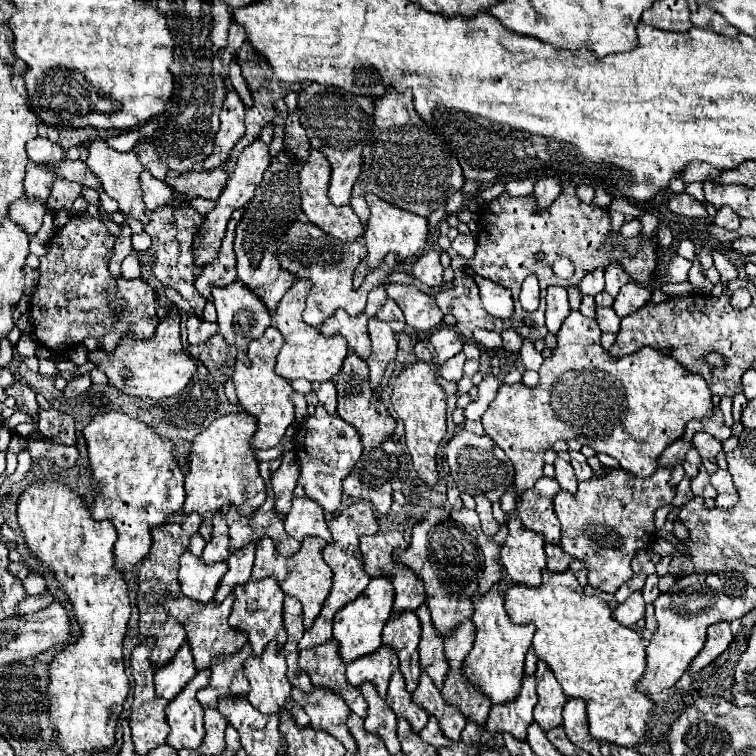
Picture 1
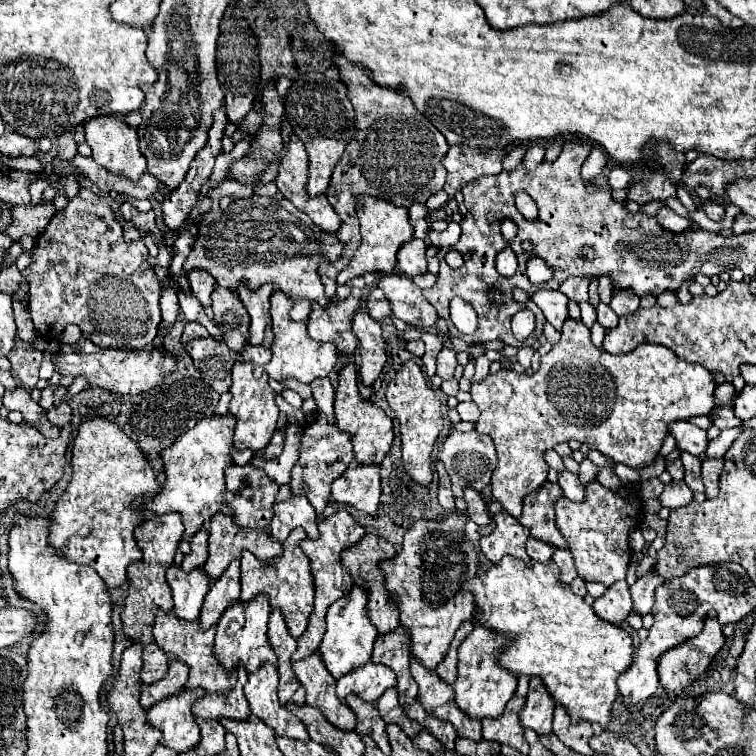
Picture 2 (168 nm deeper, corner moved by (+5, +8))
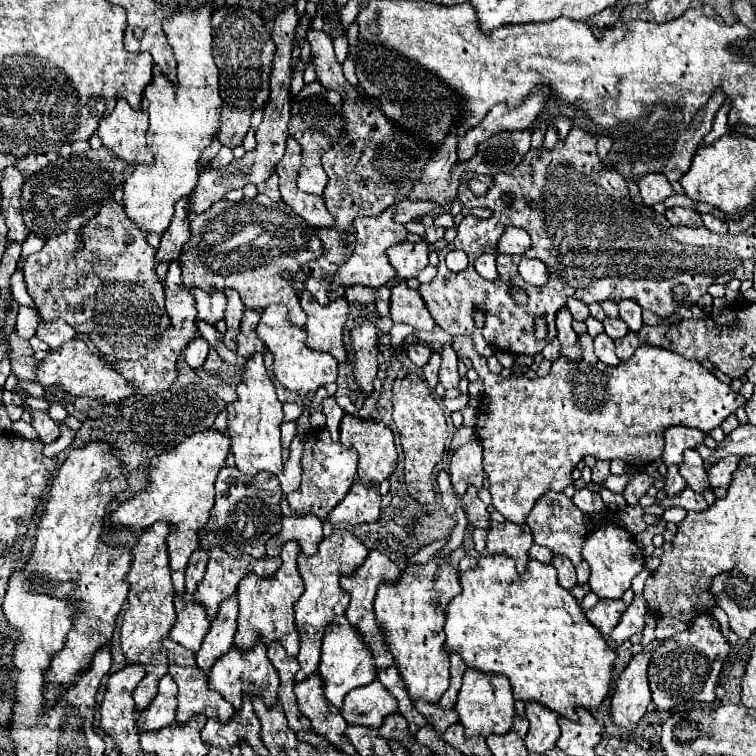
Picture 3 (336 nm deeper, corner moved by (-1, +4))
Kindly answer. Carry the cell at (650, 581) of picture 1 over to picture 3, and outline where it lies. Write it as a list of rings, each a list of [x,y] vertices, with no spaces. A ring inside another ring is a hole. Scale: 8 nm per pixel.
[[[635,595],[633,603],[627,607],[627,611],[621,615],[617,627],[609,635],[609,643],[613,647],[619,647],[633,633],[641,633],[643,631],[643,625],[645,625],[643,623],[645,613],[647,613],[647,601],[645,601],[645,597],[643,595]]]

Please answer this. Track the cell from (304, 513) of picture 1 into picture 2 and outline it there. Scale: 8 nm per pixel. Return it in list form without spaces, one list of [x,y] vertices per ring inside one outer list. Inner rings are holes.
[[[291,497],[289,501],[275,503],[269,535],[283,543],[291,529],[303,527],[309,539],[317,539],[317,515],[305,497]]]

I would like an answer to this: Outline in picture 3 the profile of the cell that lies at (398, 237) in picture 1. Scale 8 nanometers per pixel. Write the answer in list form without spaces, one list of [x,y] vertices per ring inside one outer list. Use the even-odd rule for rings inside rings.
[[[387,207],[381,215],[377,217],[357,217],[355,219],[355,231],[357,231],[357,247],[353,251],[353,255],[349,257],[347,263],[343,263],[339,267],[339,271],[335,273],[333,277],[333,289],[337,287],[351,287],[351,285],[367,285],[367,287],[381,287],[389,281],[393,281],[397,275],[395,275],[395,269],[391,267],[389,259],[387,259],[387,249],[391,245],[397,245],[397,243],[403,243],[407,241],[407,235],[409,231],[405,229],[405,225],[397,223],[393,219],[395,215],[395,207]]]

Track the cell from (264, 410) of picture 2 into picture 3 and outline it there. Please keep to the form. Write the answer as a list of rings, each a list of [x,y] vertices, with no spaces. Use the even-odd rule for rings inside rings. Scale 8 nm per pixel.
[[[255,353],[245,363],[245,373],[241,383],[237,385],[239,399],[227,405],[229,411],[229,437],[231,437],[231,451],[235,455],[237,469],[241,473],[257,475],[259,471],[267,473],[281,473],[281,441],[279,441],[279,425],[283,423],[283,409],[275,395],[275,385],[265,369],[263,355]]]

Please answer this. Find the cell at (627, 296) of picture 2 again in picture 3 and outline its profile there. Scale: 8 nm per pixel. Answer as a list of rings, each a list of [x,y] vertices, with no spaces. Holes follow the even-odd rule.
[[[623,299],[623,301],[619,301],[619,317],[627,323],[627,327],[631,329],[631,331],[639,331],[639,327],[643,325],[643,321],[641,321],[641,307],[639,307],[639,303],[635,303],[635,301],[631,301],[631,299]]]

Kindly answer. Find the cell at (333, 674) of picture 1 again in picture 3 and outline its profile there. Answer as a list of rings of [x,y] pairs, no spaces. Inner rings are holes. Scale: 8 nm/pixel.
[[[313,673],[305,681],[297,683],[295,685],[295,695],[297,695],[299,711],[311,721],[313,729],[319,735],[323,735],[329,743],[333,743],[337,749],[345,751],[347,755],[353,755],[355,747],[345,737],[347,721],[343,719],[341,711],[335,705],[327,703],[321,675]]]

